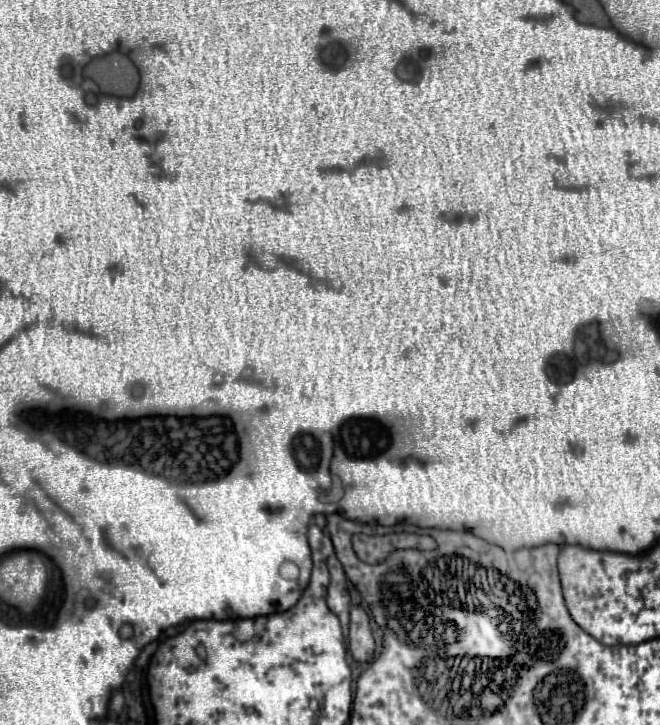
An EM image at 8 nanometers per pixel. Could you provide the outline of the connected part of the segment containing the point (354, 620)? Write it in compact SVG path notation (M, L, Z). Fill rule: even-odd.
M351 608L351 626L349 626L349 652L353 660L365 662L375 652L375 640L369 628L369 616L363 608Z

